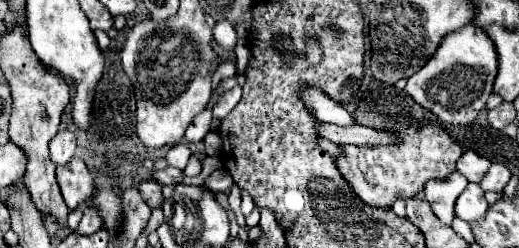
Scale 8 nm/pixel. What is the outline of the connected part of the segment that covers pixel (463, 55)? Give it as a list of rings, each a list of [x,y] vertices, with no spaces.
[[[474,22],[464,24],[460,30],[450,32],[440,42],[436,54],[422,66],[414,76],[408,78],[406,92],[426,110],[434,112],[440,120],[450,124],[470,124],[478,112],[486,106],[488,96],[492,94],[492,84],[498,74],[496,46]]]

